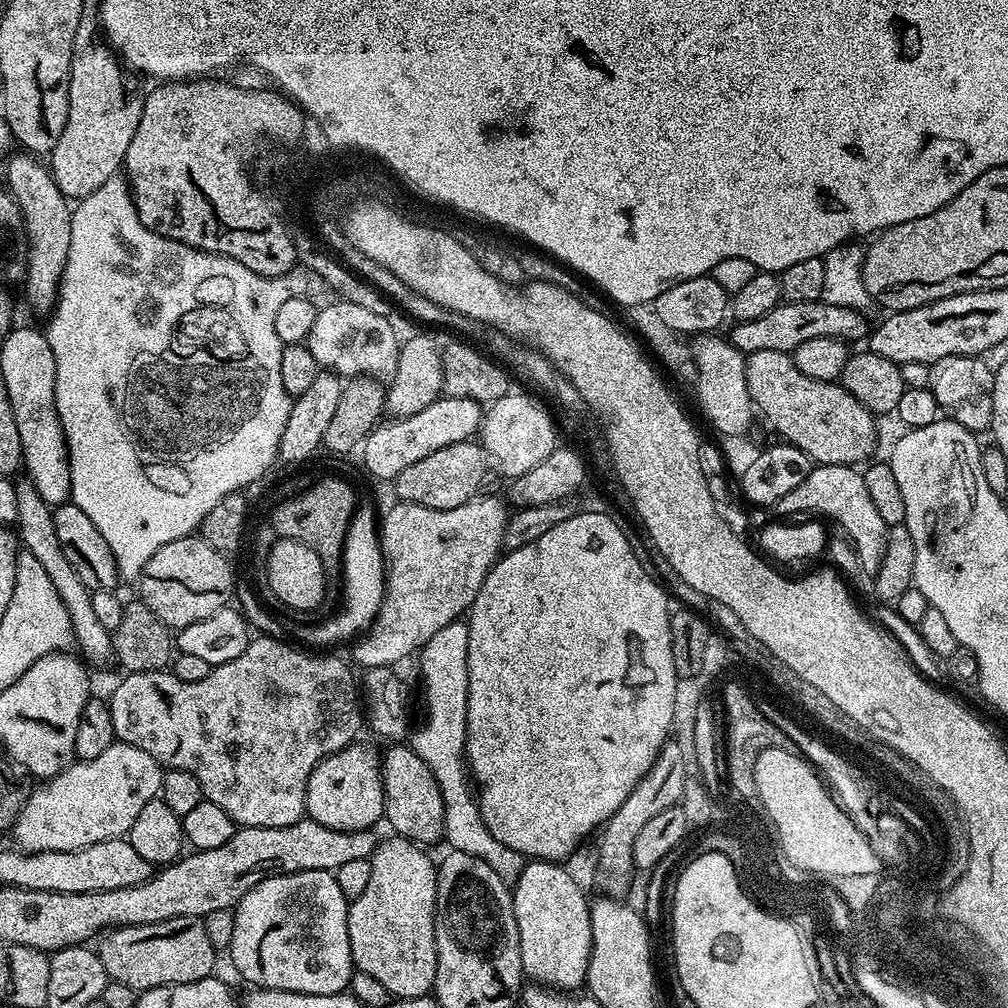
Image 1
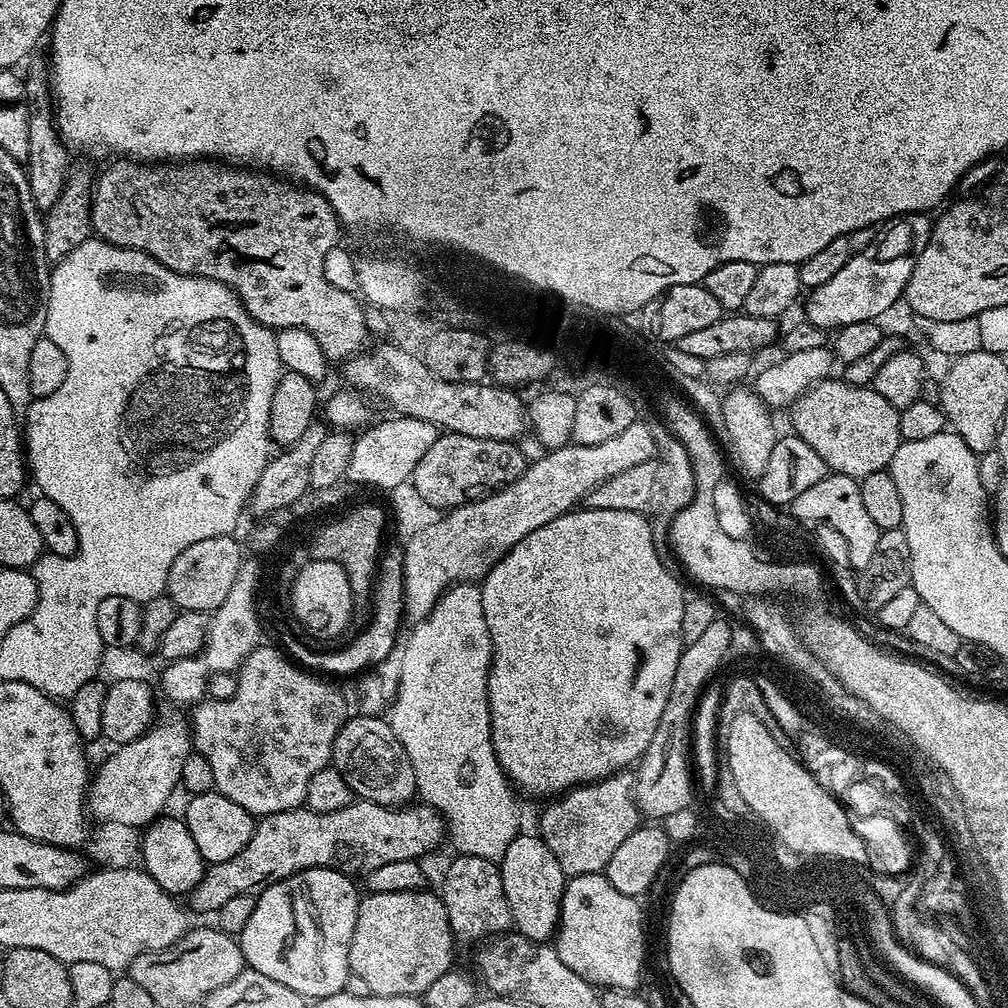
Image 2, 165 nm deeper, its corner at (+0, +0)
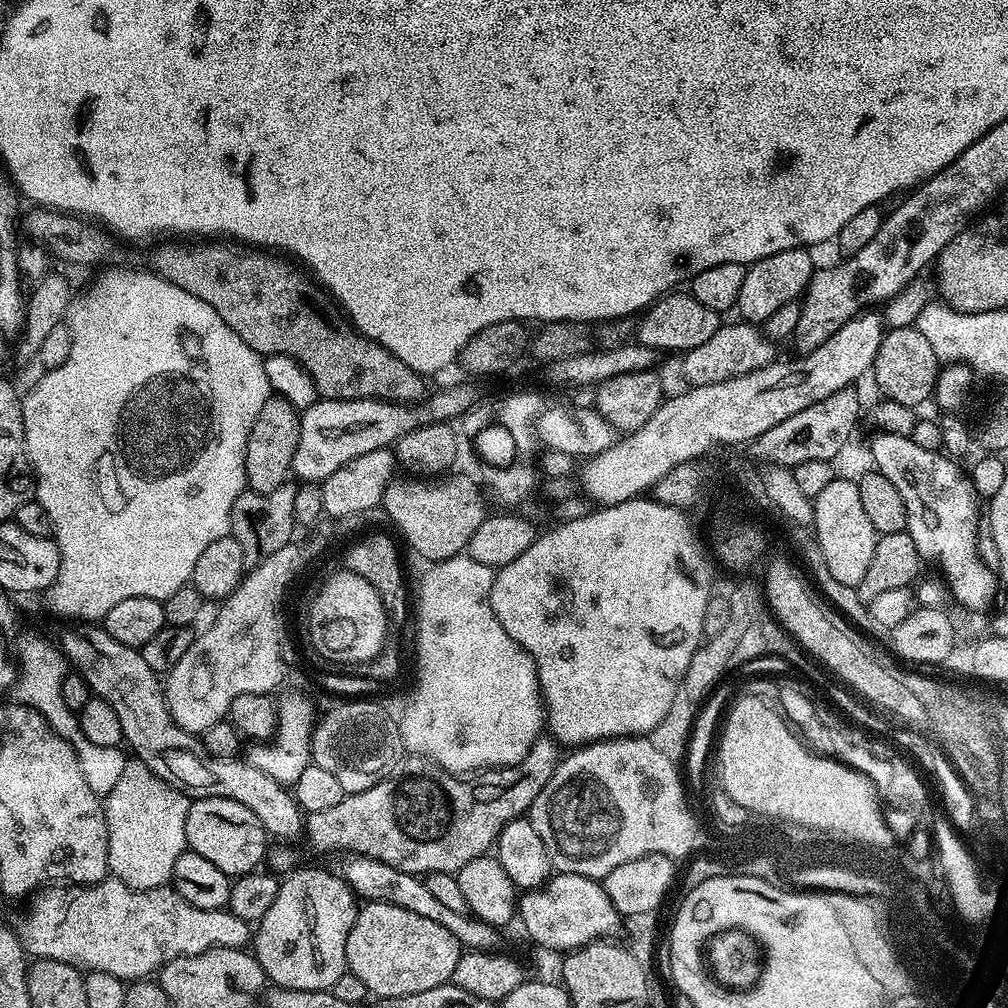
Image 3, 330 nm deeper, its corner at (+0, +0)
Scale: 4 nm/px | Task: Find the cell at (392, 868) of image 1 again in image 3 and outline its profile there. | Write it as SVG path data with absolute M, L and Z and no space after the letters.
M365 903L357 911L354 926L350 926L350 934L346 938L346 968L354 974L354 978L362 981L362 986L376 998L402 998L406 994L422 994L422 990L434 990L434 986L449 983L462 955L462 946L446 930L446 926L438 926L438 922L430 922L430 918L422 918L422 914L414 914L411 910L402 910L402 906L393 904Z

